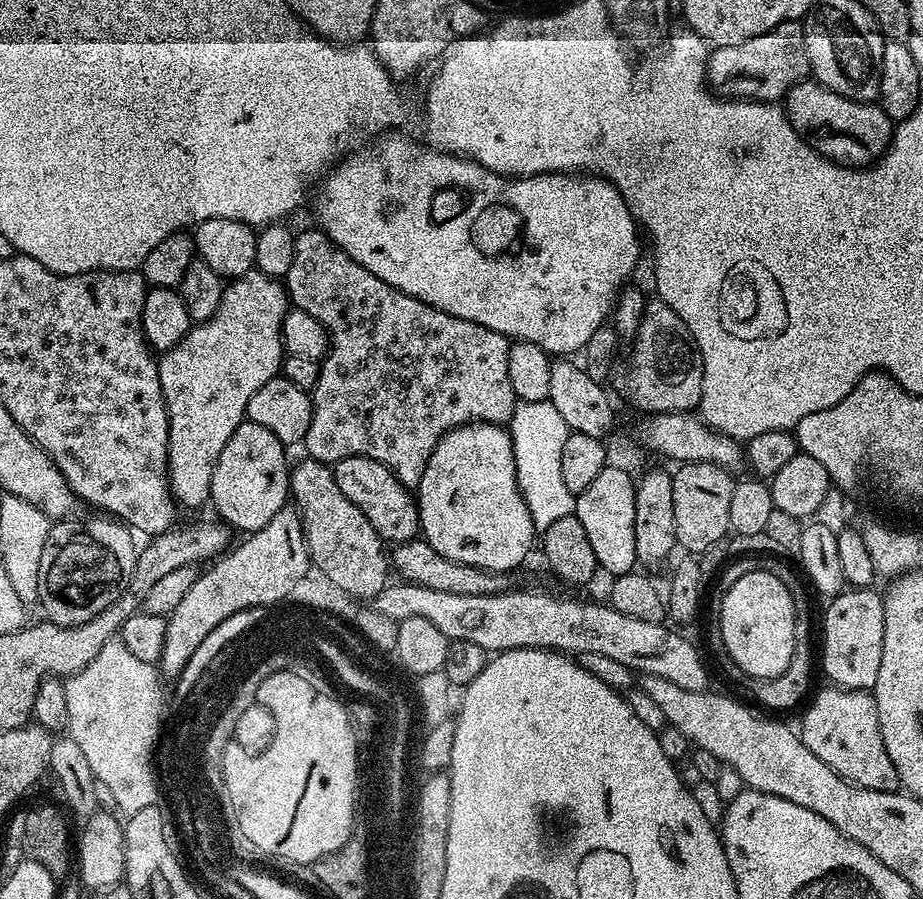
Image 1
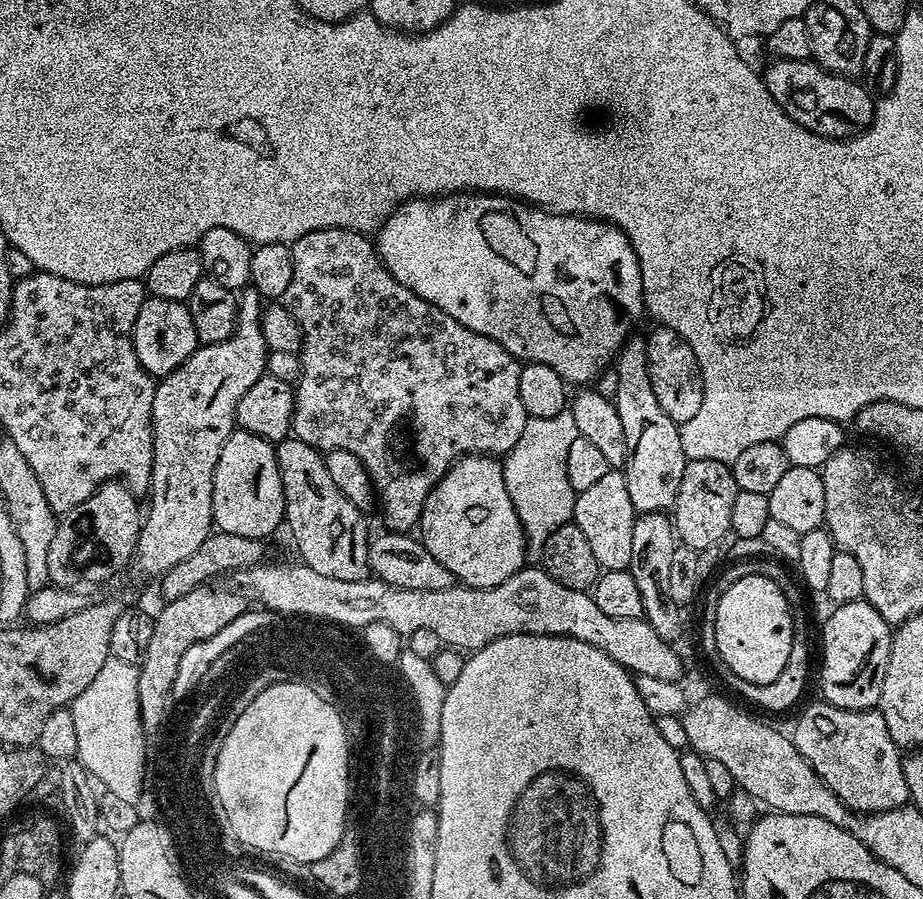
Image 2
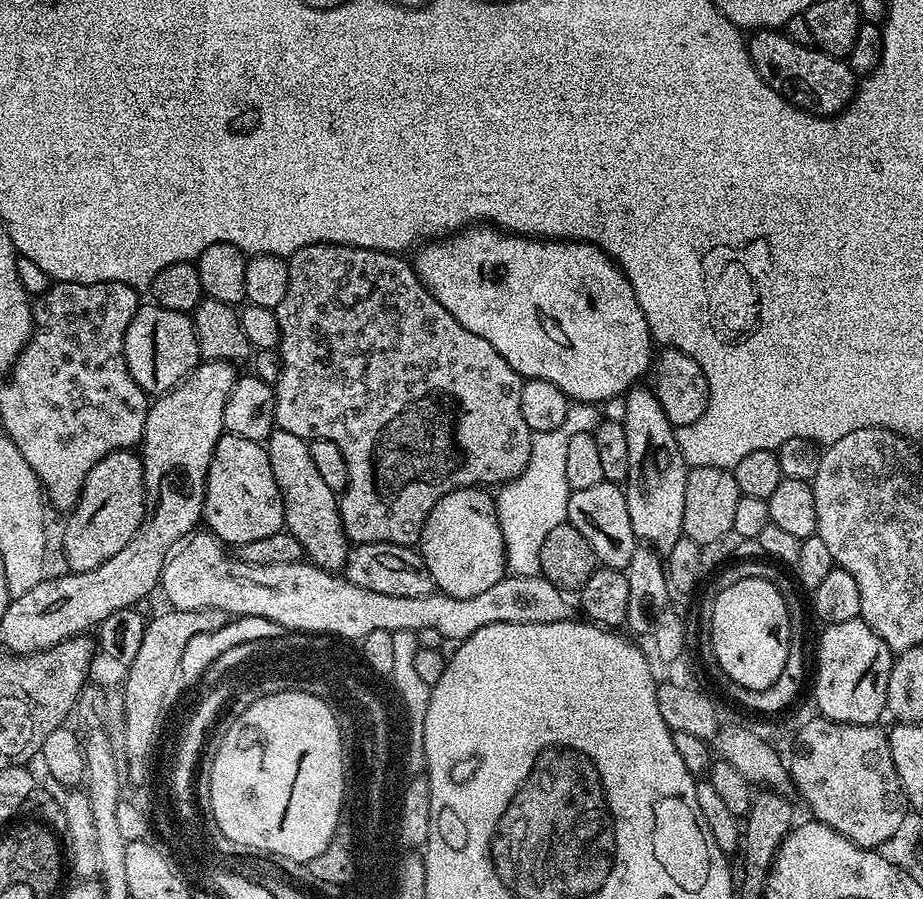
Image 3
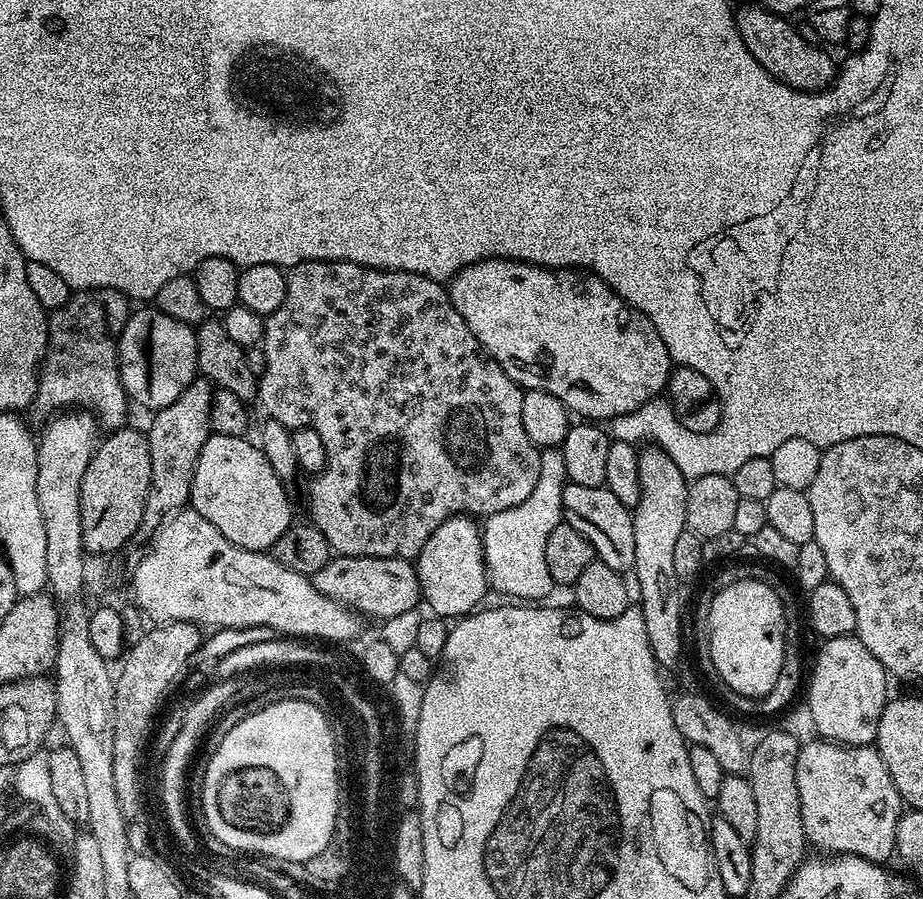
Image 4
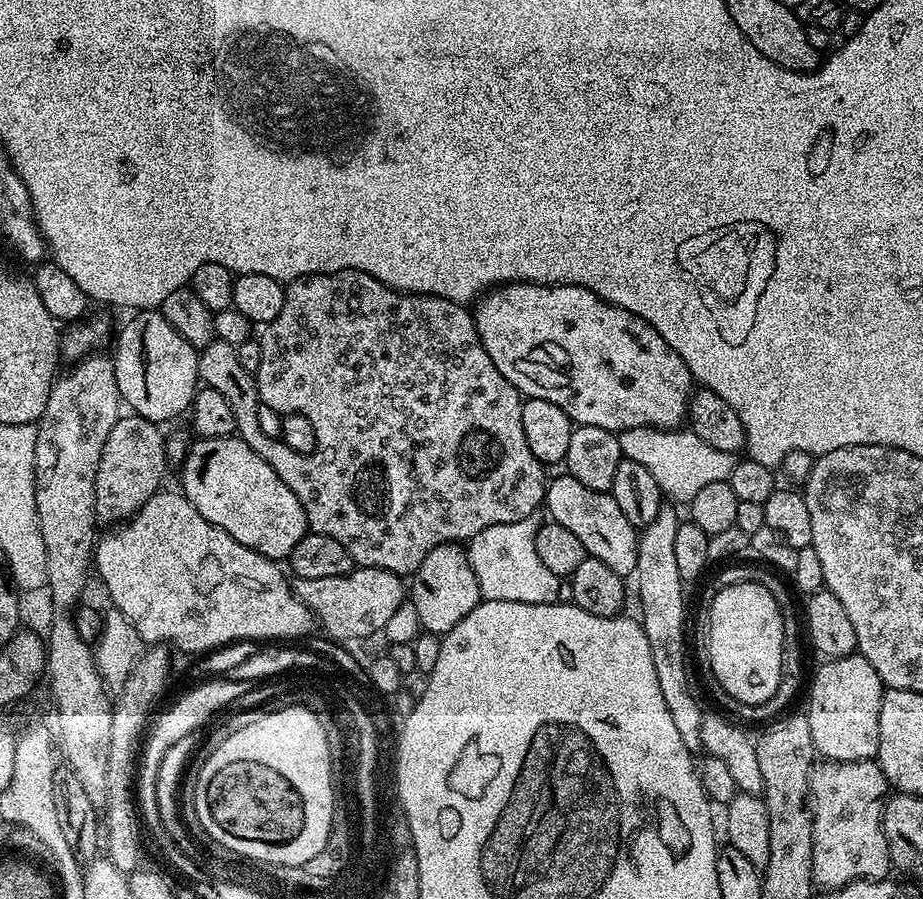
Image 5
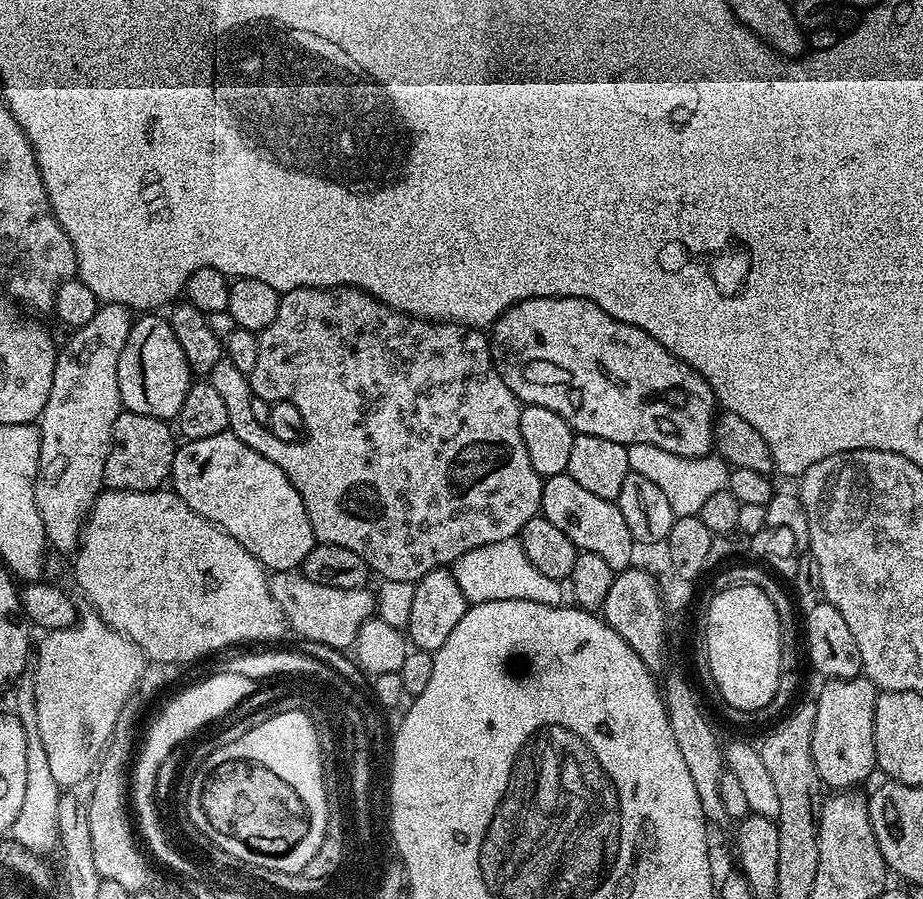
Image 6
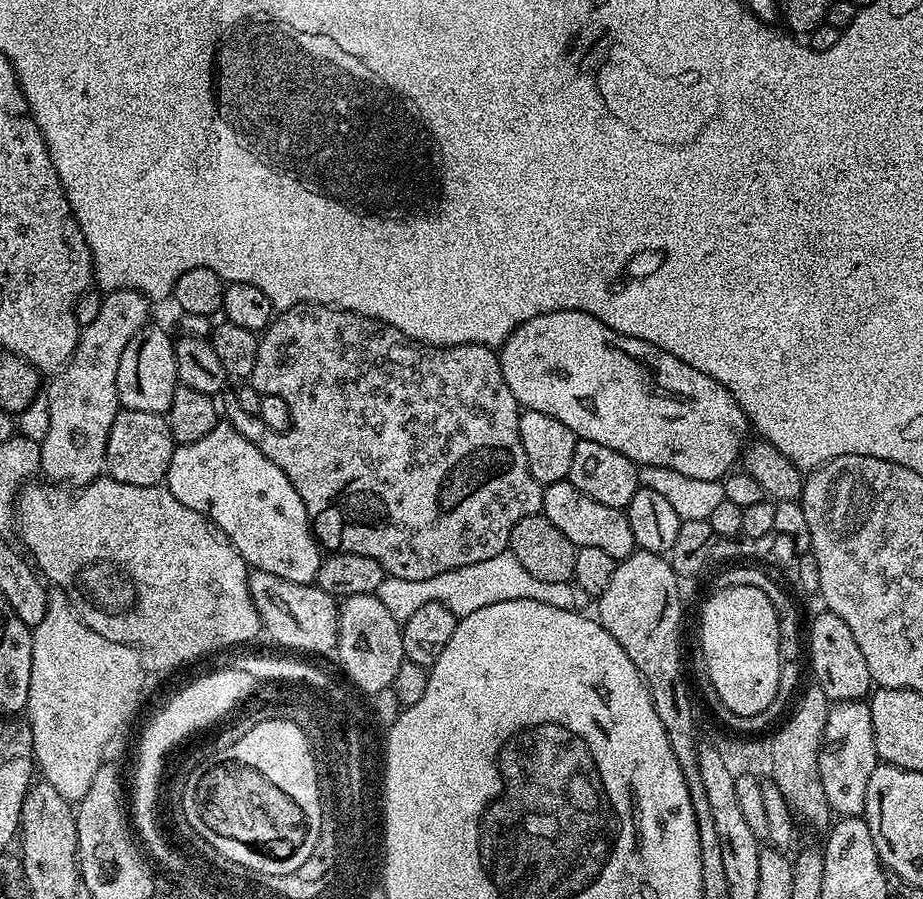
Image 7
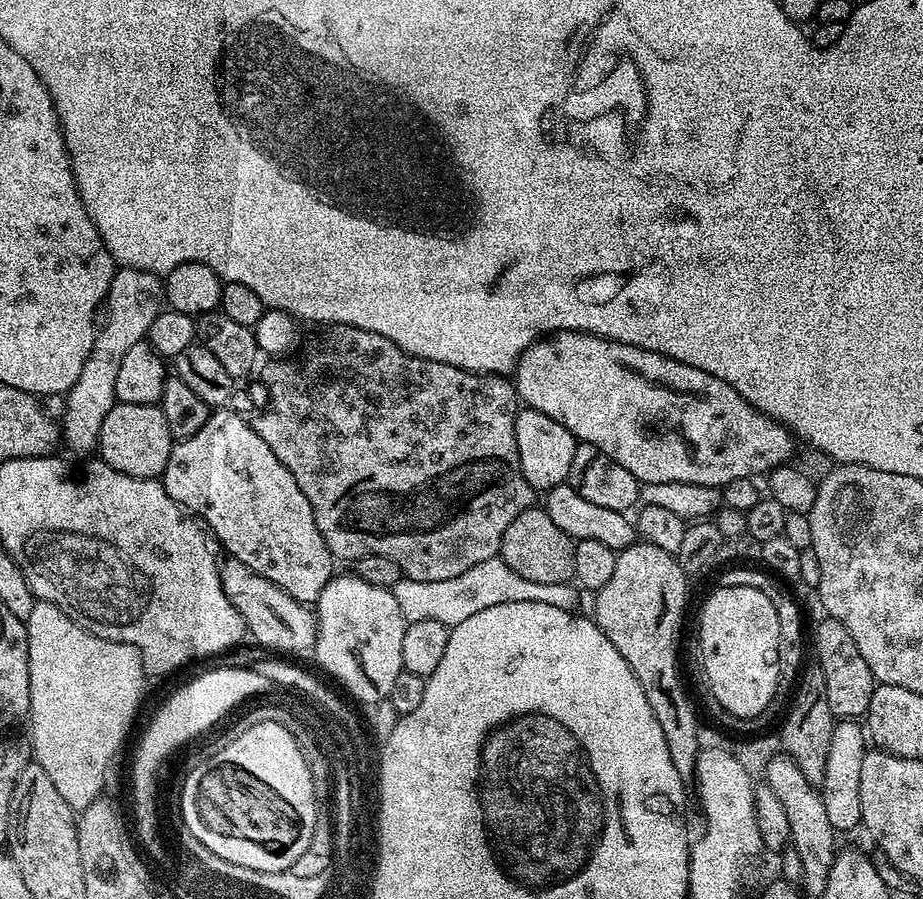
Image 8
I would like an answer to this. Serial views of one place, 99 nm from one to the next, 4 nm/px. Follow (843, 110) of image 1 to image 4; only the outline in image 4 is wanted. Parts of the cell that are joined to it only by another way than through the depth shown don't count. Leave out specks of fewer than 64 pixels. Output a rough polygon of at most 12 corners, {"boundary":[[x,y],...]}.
{"boundary":[[759,3],[735,9],[746,50],[802,92],[835,81],[819,43]]}

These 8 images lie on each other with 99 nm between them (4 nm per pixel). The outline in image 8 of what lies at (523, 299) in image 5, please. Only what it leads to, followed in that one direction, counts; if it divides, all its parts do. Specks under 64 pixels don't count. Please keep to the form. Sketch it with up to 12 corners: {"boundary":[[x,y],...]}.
{"boundary":[[589,332],[516,364],[527,407],[641,485],[716,490],[797,444],[734,386]]}

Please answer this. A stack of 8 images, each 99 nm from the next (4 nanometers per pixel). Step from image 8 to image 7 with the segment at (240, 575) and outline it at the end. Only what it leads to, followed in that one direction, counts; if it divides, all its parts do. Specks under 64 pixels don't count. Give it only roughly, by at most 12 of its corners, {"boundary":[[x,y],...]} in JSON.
{"boundary":[[255,570],[263,631],[300,654],[335,653],[337,597]]}

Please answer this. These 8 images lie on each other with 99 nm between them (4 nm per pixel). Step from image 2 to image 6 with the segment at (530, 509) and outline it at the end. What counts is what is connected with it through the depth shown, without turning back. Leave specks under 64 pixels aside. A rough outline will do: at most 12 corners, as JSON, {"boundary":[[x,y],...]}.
{"boundary":[[516,538],[450,565],[469,605],[560,606],[565,585],[534,567]]}

